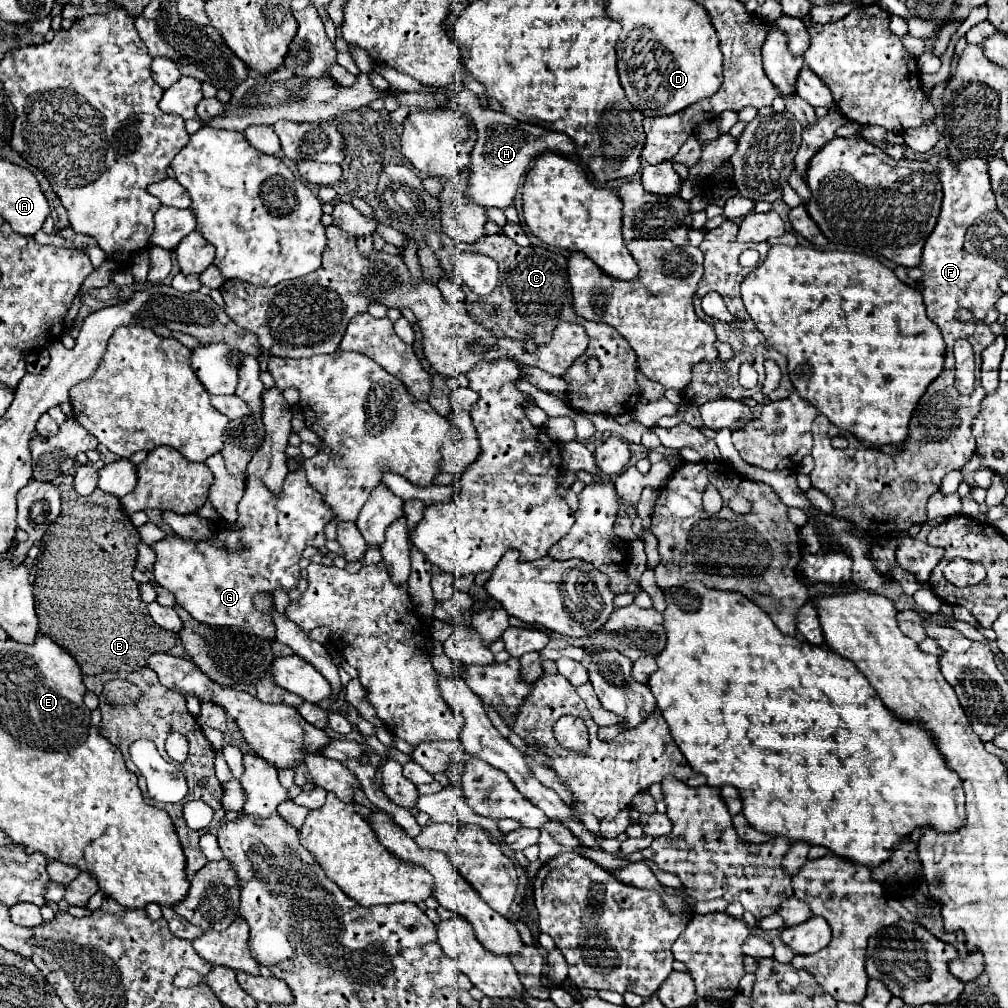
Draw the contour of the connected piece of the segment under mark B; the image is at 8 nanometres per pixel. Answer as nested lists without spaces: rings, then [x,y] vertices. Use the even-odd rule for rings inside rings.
[[[59,476],[53,484],[61,490],[61,516],[47,528],[41,538],[41,554],[33,566],[33,594],[37,602],[39,632],[65,648],[81,666],[85,676],[101,672],[139,672],[147,666],[147,658],[155,652],[169,652],[177,634],[165,632],[153,624],[147,604],[139,596],[139,584],[131,578],[137,560],[137,528],[123,512],[119,500],[99,488],[89,496],[77,496],[73,476]]]

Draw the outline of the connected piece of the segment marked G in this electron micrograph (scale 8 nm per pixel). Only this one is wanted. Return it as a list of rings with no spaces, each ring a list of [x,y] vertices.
[[[295,458],[297,470],[289,472],[283,484],[283,490],[279,494],[269,492],[265,484],[257,478],[247,478],[245,494],[239,502],[239,518],[235,522],[227,522],[219,518],[215,522],[215,536],[209,540],[193,542],[193,540],[181,540],[177,534],[167,534],[163,540],[151,544],[151,550],[155,552],[153,562],[153,574],[155,580],[173,592],[175,600],[199,622],[209,626],[239,626],[245,630],[251,630],[253,634],[275,640],[275,624],[273,616],[267,612],[261,612],[255,608],[253,600],[259,592],[271,592],[273,590],[293,590],[299,584],[301,572],[299,572],[299,560],[307,546],[325,546],[325,526],[335,520],[331,508],[325,504],[321,492],[317,492],[307,476],[303,458]]]

